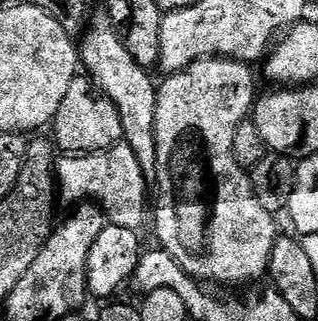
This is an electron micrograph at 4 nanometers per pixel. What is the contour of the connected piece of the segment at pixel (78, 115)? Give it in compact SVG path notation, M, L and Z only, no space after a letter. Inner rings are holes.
M78 74L68 87L53 118L53 128L53 143L66 154L105 154L124 140L120 110L116 110L112 98L108 98L108 94L104 94L86 74Z

